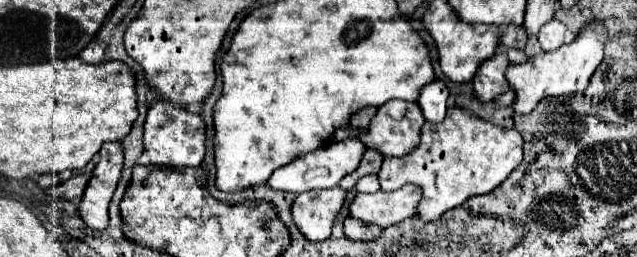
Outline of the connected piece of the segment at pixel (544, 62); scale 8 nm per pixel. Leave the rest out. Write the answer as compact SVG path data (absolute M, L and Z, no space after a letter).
M590 22L576 34L576 38L570 44L562 44L554 52L540 52L528 58L524 64L510 64L506 78L510 86L514 86L516 90L514 110L518 114L528 114L546 96L560 96L584 90L588 86L590 76L602 62L604 44L606 44L606 26L602 22Z

